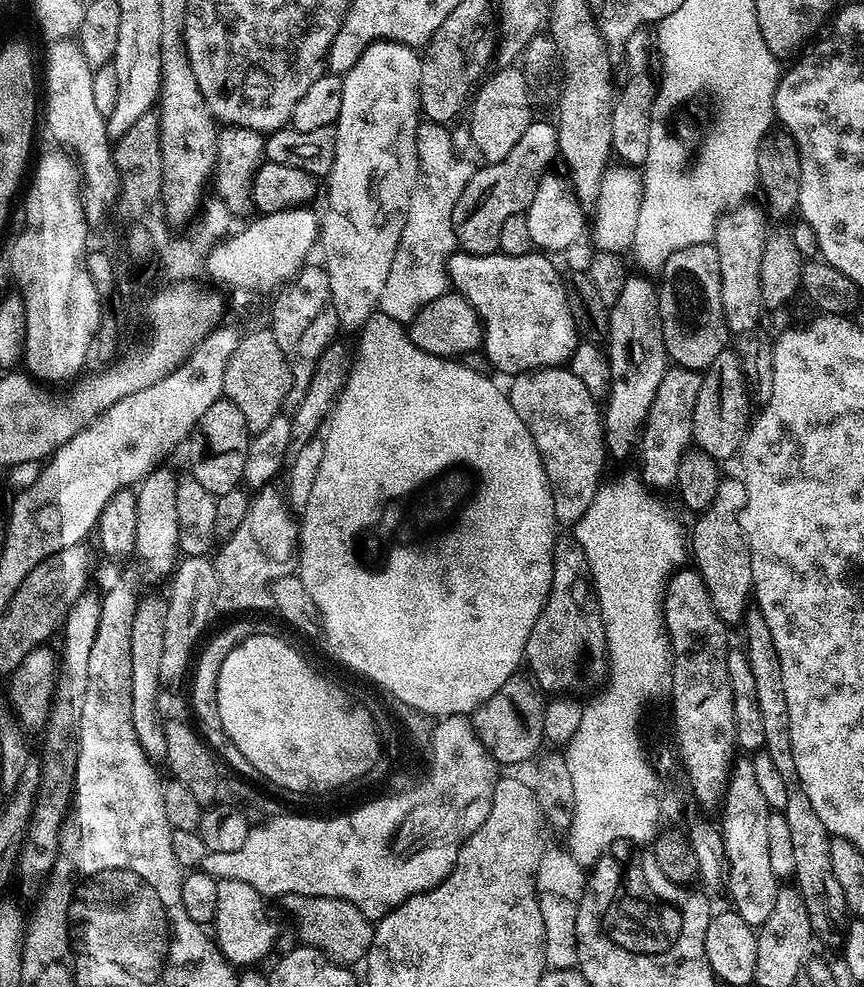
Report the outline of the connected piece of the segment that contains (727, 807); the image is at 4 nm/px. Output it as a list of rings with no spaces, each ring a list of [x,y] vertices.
[[[737,759],[731,765],[728,777],[727,788],[724,790],[722,806],[724,813],[718,819],[720,837],[723,840],[722,855],[726,861],[726,893],[732,899],[731,907],[751,928],[759,929],[760,925],[770,918],[770,910],[774,910],[776,901],[776,889],[778,879],[771,872],[769,847],[767,846],[767,820],[770,813],[766,797],[763,796],[761,788],[758,786],[758,778],[754,778],[754,766],[751,759]]]

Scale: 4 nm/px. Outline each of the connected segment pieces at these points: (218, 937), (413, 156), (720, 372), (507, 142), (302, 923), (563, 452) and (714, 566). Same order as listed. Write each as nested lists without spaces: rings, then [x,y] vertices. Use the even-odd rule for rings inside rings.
[[[218,880],[218,910],[212,919],[211,927],[214,932],[214,943],[221,956],[233,966],[256,966],[260,959],[269,951],[275,949],[278,927],[268,917],[265,897],[260,895],[254,886],[246,886],[246,882],[233,880]]]
[[[377,40],[362,52],[358,62],[343,75],[342,86],[342,110],[335,122],[336,149],[334,150],[334,166],[326,177],[328,183],[328,213],[319,217],[319,241],[318,248],[324,251],[322,267],[329,274],[330,294],[333,296],[333,304],[337,310],[337,318],[341,329],[352,328],[359,330],[361,326],[377,311],[382,289],[386,286],[386,277],[390,275],[390,266],[394,262],[394,254],[398,250],[398,242],[402,238],[402,229],[406,227],[406,214],[410,210],[410,198],[414,194],[416,184],[420,180],[420,159],[418,158],[418,146],[416,145],[416,132],[422,123],[420,110],[420,86],[421,86],[421,57],[419,53],[409,47],[408,44],[395,43],[393,40]]]
[[[725,350],[710,362],[700,377],[698,402],[694,402],[694,426],[692,438],[695,447],[717,462],[725,462],[737,455],[744,446],[750,421],[754,416],[754,405],[748,398],[748,387],[744,377],[744,362],[739,351]]]
[[[502,66],[496,71],[498,72],[492,77],[489,75],[483,84],[475,89],[474,97],[470,102],[472,113],[468,118],[472,147],[476,152],[480,151],[481,161],[490,164],[504,160],[506,154],[514,150],[518,138],[522,138],[526,126],[530,126],[534,119],[532,100],[528,97],[530,95],[528,79],[524,77],[523,71],[516,66]]]
[[[302,894],[285,896],[282,904],[296,923],[294,931],[301,945],[316,948],[341,966],[359,965],[367,957],[374,924],[362,914],[362,910],[358,910],[358,906],[338,898]]]
[[[571,367],[533,368],[531,372],[522,372],[511,377],[512,385],[507,385],[508,400],[514,406],[518,418],[526,422],[530,434],[534,438],[534,446],[538,446],[538,454],[542,458],[542,466],[546,470],[548,485],[552,487],[554,498],[554,514],[561,525],[574,526],[590,510],[590,502],[594,502],[597,492],[602,487],[600,479],[604,476],[604,421],[602,408],[597,397],[586,390],[582,378],[573,374]]]
[[[721,479],[714,502],[695,517],[692,536],[690,532],[690,556],[696,559],[694,567],[702,582],[706,582],[706,590],[710,590],[710,602],[714,602],[718,618],[729,626],[745,623],[754,596],[750,550],[740,525],[740,515],[745,506],[746,486],[743,479]]]

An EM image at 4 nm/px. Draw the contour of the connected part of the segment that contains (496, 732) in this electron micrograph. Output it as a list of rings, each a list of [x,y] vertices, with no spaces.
[[[514,674],[497,692],[471,713],[472,729],[497,765],[520,764],[541,751],[545,701],[527,675]]]

